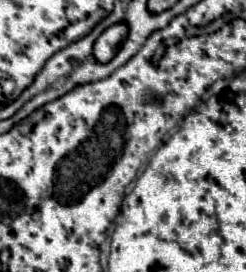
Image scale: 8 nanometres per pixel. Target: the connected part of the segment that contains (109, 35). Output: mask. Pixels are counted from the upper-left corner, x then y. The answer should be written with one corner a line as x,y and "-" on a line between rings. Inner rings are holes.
118,22
118,24
108,26
94,44
96,60
98,62
110,62
112,56
116,54
116,50
118,50
118,46
126,40
126,32
128,32
126,22

